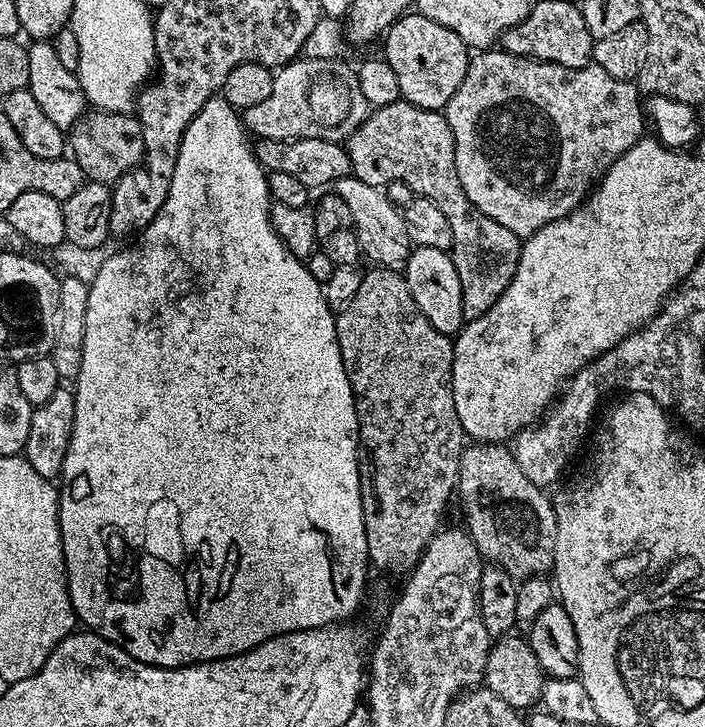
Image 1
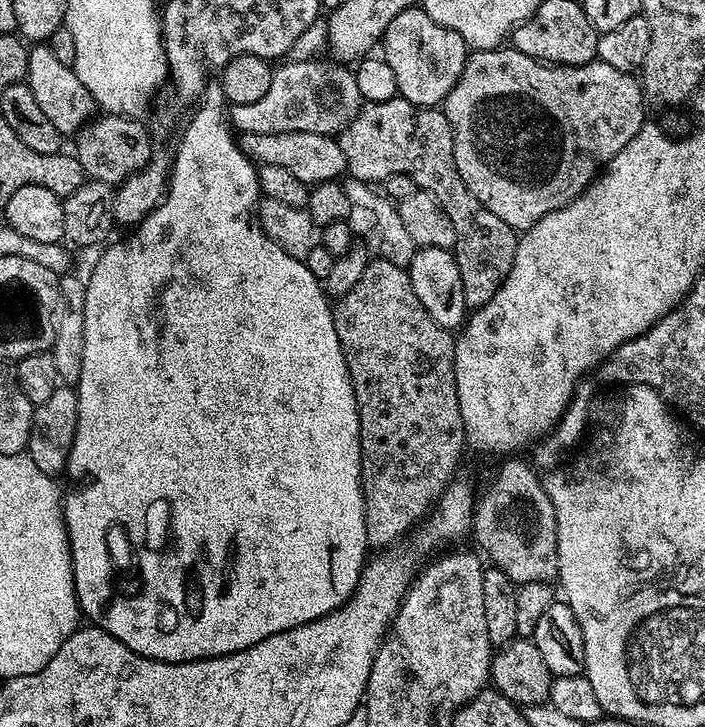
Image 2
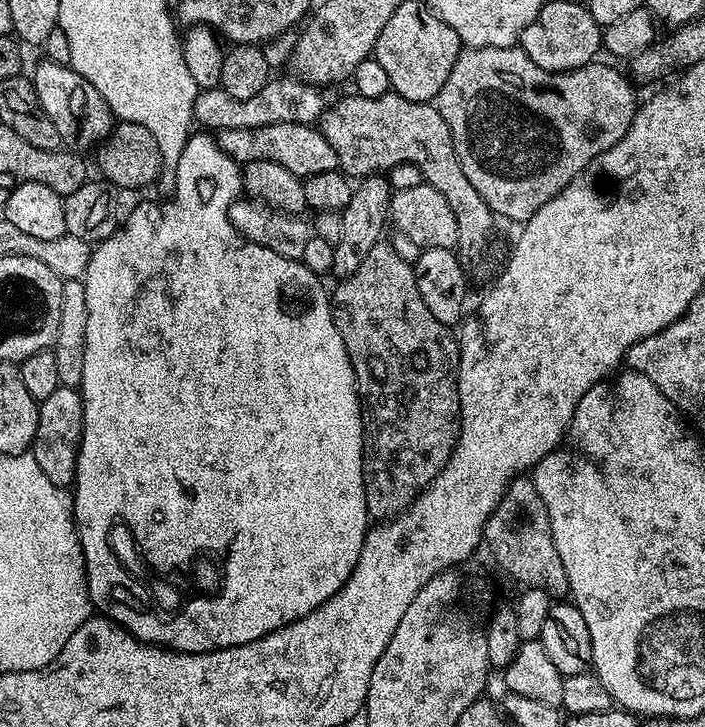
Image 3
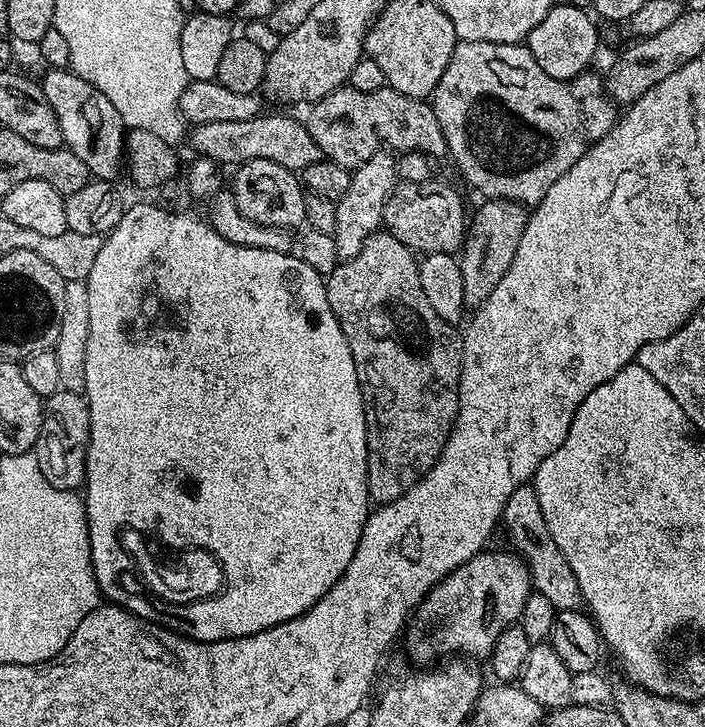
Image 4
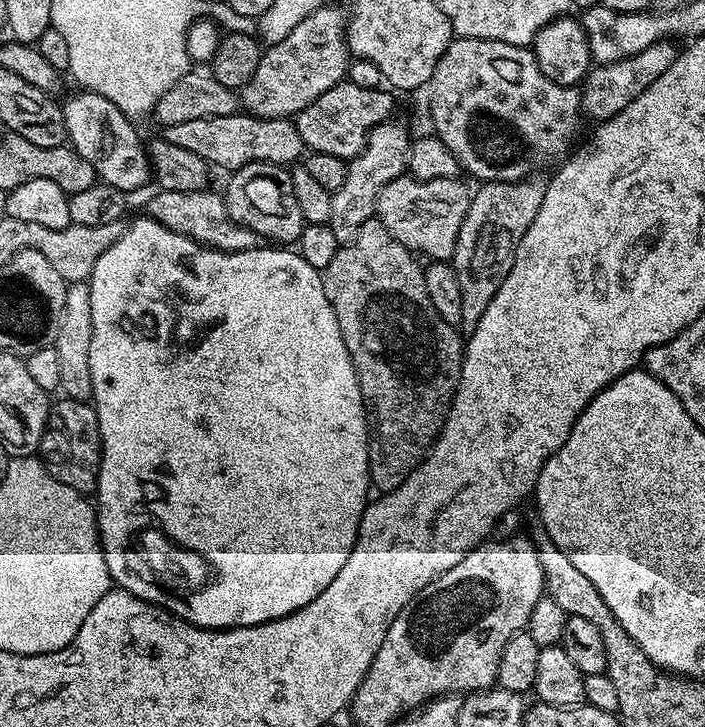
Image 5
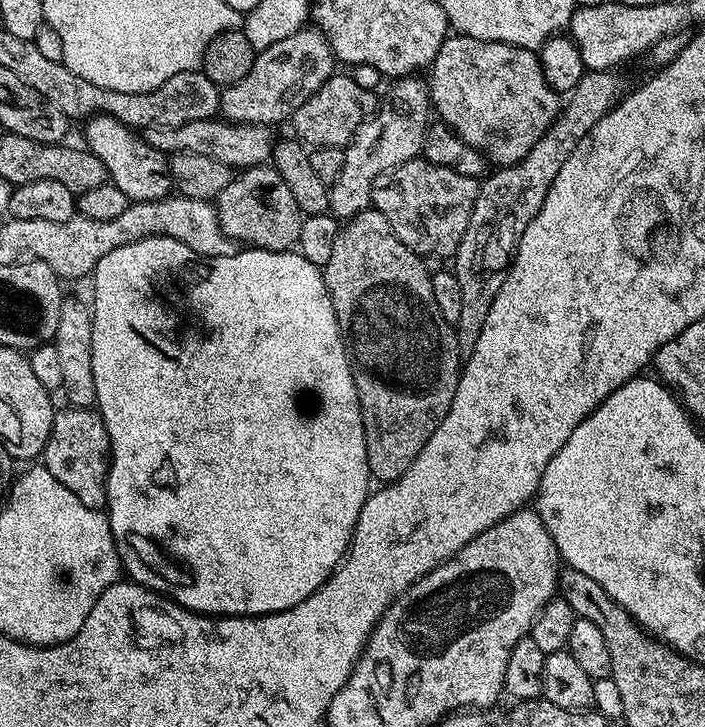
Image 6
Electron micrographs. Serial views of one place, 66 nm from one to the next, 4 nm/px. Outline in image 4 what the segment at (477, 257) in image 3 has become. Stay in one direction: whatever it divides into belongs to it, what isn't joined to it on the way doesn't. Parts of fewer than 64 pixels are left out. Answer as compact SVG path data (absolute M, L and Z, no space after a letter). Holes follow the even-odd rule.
M345 86L334 89L309 108L312 109L306 117L306 125L310 137L320 147L321 157L343 168L354 170L383 148L396 154L423 152L429 158L448 156L442 126L438 126L438 118L427 99L416 100L387 86L370 94Z

